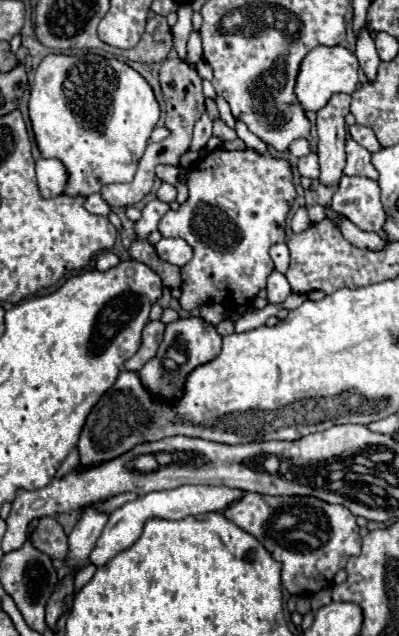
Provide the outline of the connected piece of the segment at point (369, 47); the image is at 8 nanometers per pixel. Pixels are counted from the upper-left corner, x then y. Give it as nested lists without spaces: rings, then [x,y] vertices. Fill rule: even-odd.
[[[366,27],[360,31],[360,35],[356,39],[356,57],[358,57],[358,63],[360,63],[368,83],[374,83],[376,73],[378,73],[378,65],[380,65],[380,57],[376,53],[374,39]]]

